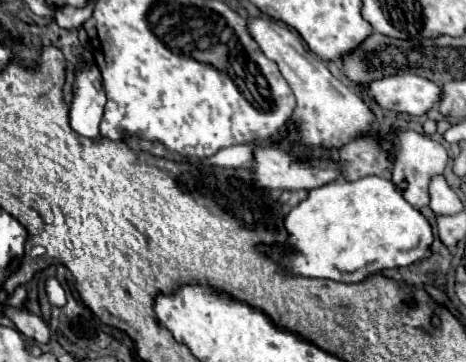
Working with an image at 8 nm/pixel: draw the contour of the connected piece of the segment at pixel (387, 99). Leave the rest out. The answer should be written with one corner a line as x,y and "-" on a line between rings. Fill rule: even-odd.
392,75
368,85
372,99
398,115
424,115
440,99
440,85
418,75

